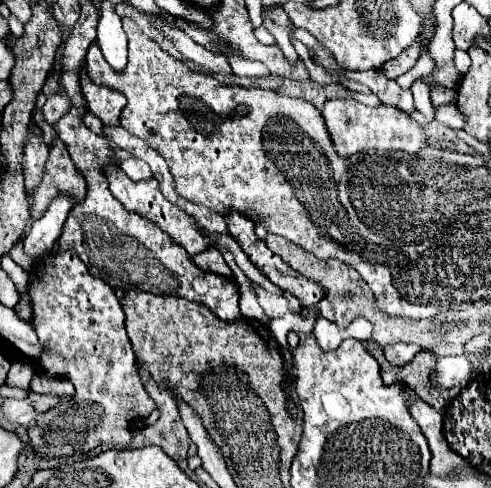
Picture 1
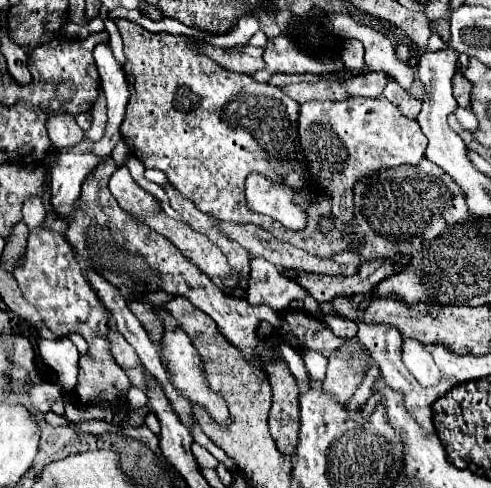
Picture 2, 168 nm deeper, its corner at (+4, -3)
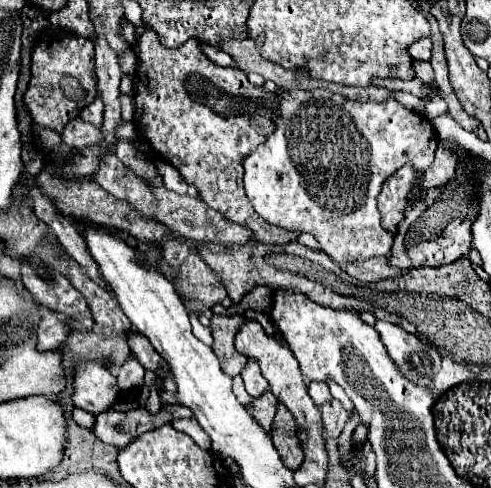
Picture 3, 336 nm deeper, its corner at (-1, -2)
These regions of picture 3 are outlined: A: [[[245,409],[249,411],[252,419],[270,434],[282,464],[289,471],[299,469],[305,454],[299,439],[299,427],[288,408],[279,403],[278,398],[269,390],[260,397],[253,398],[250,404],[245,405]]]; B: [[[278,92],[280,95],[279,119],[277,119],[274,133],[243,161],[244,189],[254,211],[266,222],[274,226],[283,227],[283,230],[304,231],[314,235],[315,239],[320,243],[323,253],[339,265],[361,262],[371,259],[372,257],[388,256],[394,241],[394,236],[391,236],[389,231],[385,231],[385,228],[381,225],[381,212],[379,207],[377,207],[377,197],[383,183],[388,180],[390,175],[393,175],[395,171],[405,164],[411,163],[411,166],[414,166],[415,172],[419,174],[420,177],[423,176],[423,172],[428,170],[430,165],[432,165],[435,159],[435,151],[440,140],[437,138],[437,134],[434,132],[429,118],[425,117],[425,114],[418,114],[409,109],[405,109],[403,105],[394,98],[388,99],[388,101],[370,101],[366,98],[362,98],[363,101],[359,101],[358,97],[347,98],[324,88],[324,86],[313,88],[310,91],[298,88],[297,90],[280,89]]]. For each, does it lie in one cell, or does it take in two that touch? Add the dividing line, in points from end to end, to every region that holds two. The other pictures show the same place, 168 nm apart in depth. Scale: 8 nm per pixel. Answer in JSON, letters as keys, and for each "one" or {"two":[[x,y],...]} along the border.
{"A":{"two":[[278,402],[273,418],[269,433]]},"B":"one"}

